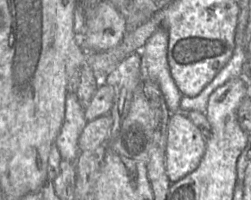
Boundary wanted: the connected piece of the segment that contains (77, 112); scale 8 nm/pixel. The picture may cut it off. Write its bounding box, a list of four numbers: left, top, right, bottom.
[55,92,87,163]

